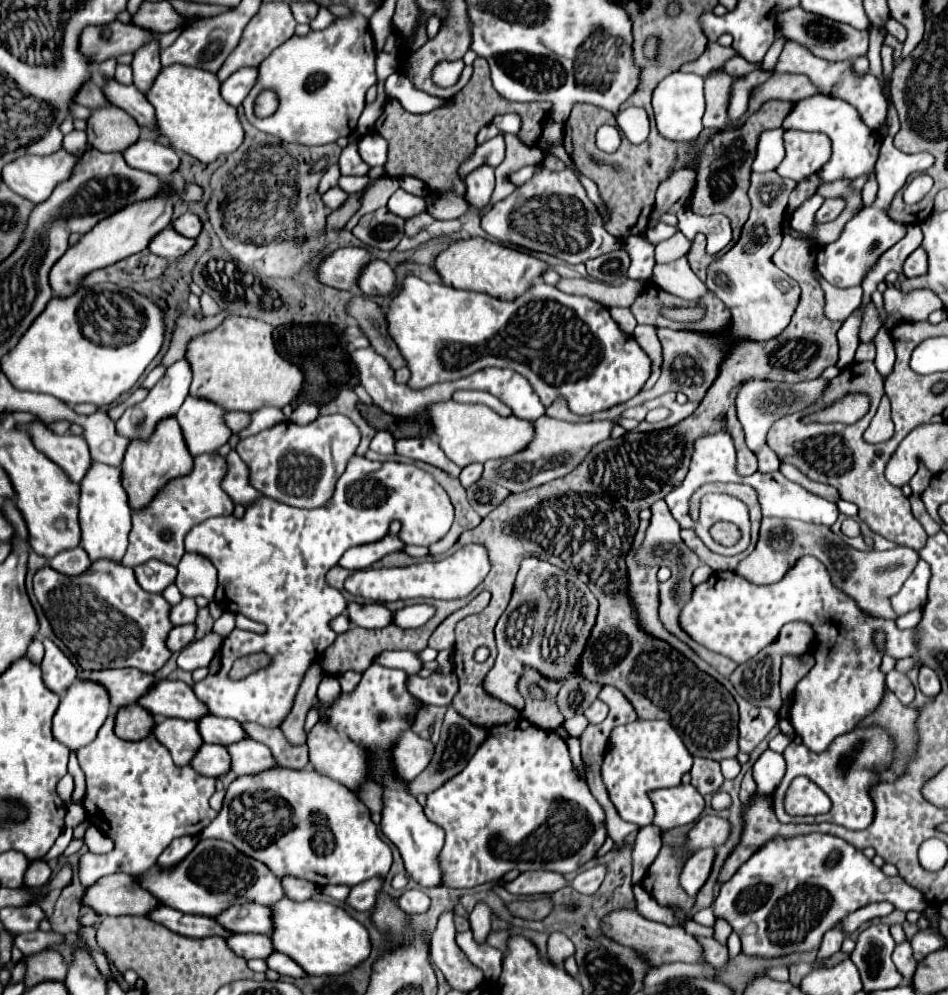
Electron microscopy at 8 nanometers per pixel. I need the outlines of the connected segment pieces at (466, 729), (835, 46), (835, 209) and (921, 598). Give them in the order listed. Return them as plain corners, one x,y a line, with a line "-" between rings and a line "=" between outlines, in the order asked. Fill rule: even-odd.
441,726
441,736
431,764
415,780
407,782
407,792
419,796
437,790
465,768
469,758
483,744
485,736
487,732
477,726
=
801,6
789,8
785,12
779,12
775,16
775,20
777,20
777,30
779,30
779,34
783,38
799,42
801,46
809,48
819,58
855,60
857,56
867,54
867,46
869,46
869,34
867,32
861,32
861,30
855,30
855,28
851,28
847,24
841,24
841,22
835,22
835,20
811,14
811,12
803,10
=
829,198
829,200
825,200
823,206
817,210
815,222
817,222
817,224
823,224
823,222
829,222
829,220
835,220
835,218
841,214
841,210
843,210
843,200
833,200
833,198
=
919,560
917,566
913,568
913,574
899,590
899,594
891,598
891,606
897,616
903,616
911,610
919,610
923,606
923,602
927,600
927,582
930,578
930,567
923,560

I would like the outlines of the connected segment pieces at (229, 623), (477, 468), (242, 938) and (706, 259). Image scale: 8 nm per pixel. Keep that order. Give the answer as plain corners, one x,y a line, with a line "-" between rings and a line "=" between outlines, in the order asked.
223,612
223,616
219,620
215,620
215,624
213,624
213,632
219,634
221,638
225,638
233,628
235,628
235,620
233,620
231,612
=
471,464
471,466
465,466
459,474
459,480
465,488
469,488
471,484
475,484
479,478
481,478
481,472
483,472
483,464
=
231,934
227,946
241,958
267,958
273,952
271,938
263,934
=
697,234
691,250
687,252
687,258
689,258
689,264
691,264
693,272
702,281
705,281
707,277
707,266
713,262
715,256
709,256
705,252
705,236
703,234

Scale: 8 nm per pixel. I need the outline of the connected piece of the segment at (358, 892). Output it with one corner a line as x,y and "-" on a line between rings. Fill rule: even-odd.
375,878
375,882
361,882
359,886
353,886
349,896
347,896
347,904
359,912
367,912
373,908
375,904
375,898
377,898
377,892
381,890
383,886
383,880
381,878

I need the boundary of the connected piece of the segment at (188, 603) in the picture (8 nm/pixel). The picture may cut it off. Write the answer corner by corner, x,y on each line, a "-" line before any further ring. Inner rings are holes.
183,598
179,604
171,606
171,612
169,612
169,620
173,626
195,622
195,616
197,616
197,604
191,598

